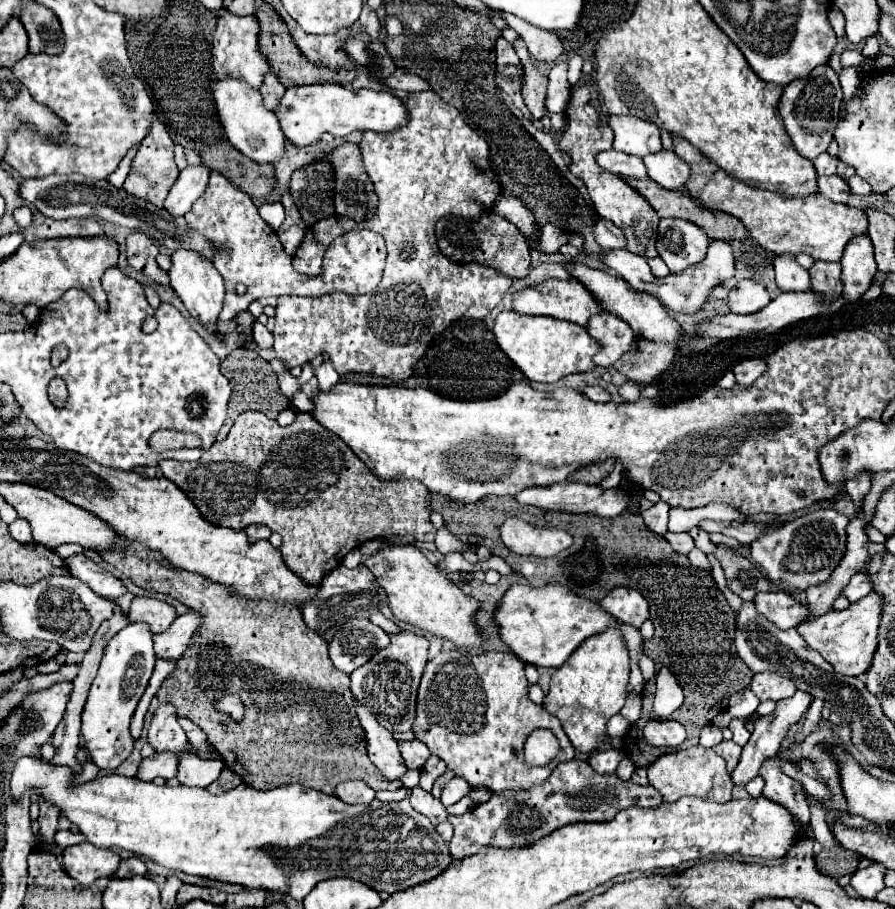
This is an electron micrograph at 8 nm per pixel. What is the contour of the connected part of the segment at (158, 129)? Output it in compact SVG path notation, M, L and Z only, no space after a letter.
M153 121L149 133L145 135L145 141L141 141L139 153L133 159L133 169L123 187L127 187L127 191L131 191L131 195L143 197L153 205L163 207L167 191L175 183L177 175L179 175L179 169L173 161L173 139L169 137L167 127L161 121Z

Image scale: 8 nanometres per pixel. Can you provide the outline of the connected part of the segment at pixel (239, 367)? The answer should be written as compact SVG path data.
M239 347L231 353L231 357L221 361L221 373L229 379L229 385L233 389L231 399L229 399L229 407L227 407L227 419L223 423L223 427L217 433L217 441L221 441L225 437L225 433L229 433L235 417L241 411L261 411L265 413L269 419L277 419L277 415L289 407L287 397L281 393L279 383L277 383L277 373L273 373L267 365L265 359L261 359L261 355L255 349L247 349L247 347Z

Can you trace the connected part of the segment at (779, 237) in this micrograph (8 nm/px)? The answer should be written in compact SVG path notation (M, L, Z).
M673 137L675 153L691 167L691 177L687 181L687 191L691 197L699 199L705 207L725 211L743 221L749 235L767 251L775 255L797 255L809 253L815 259L823 261L839 261L845 245L857 237L867 235L869 219L865 211L853 209L849 205L839 205L823 195L813 197L783 197L771 191L761 191L755 187L747 187L745 183L725 175L715 163L705 159L691 143L681 137Z

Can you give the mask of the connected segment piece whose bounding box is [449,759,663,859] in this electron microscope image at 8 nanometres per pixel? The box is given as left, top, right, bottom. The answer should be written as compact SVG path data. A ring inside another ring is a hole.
M571 759L559 763L553 775L539 787L527 791L505 791L493 795L487 803L475 805L465 815L449 815L455 835L449 841L449 851L455 859L475 855L481 847L521 847L529 845L551 831L577 821L611 821L621 809L629 807L657 807L663 803L659 791L651 785L637 785L621 781L617 775L593 773L585 759Z

